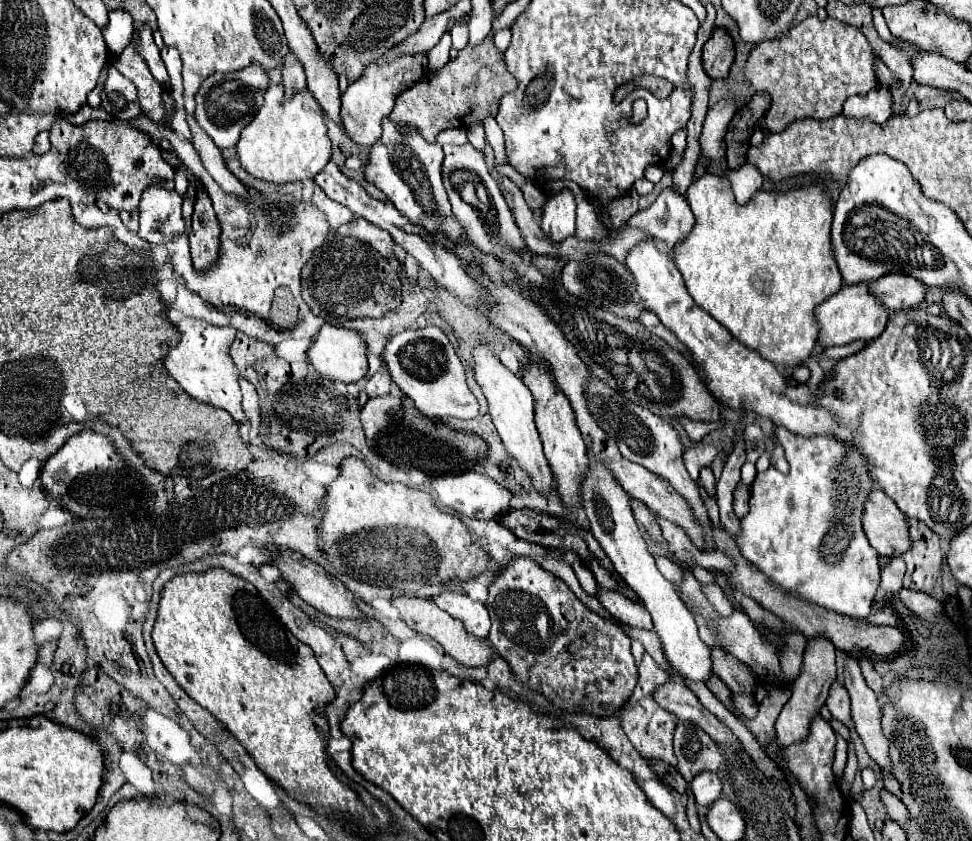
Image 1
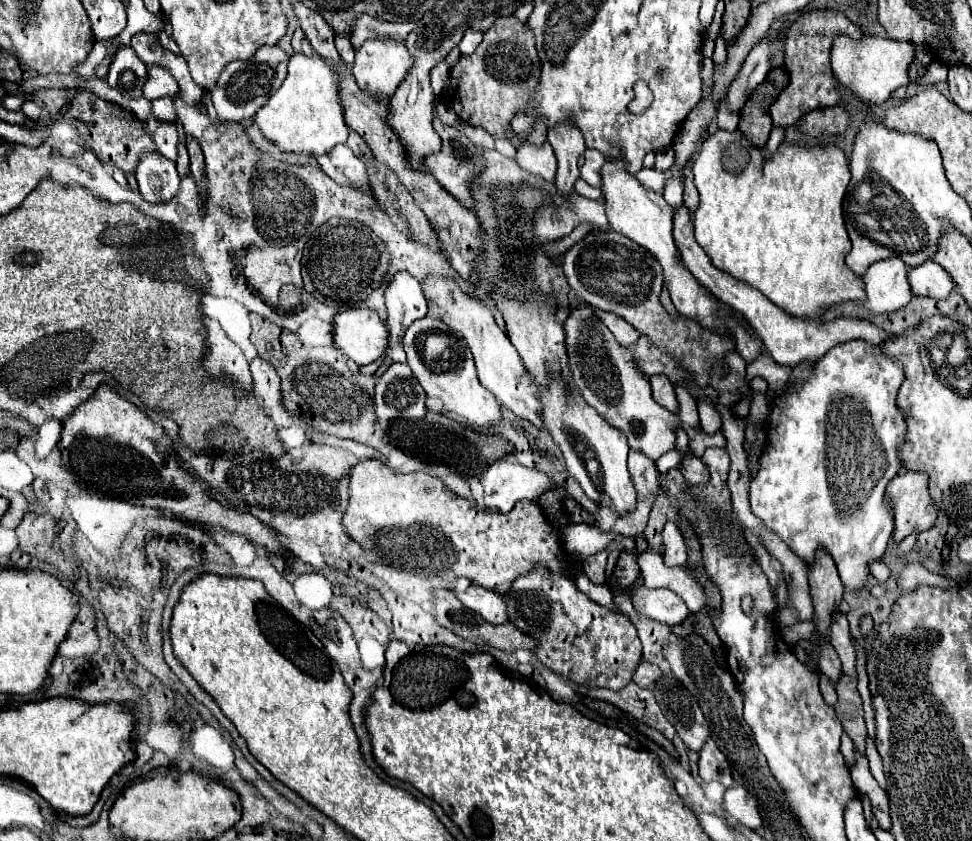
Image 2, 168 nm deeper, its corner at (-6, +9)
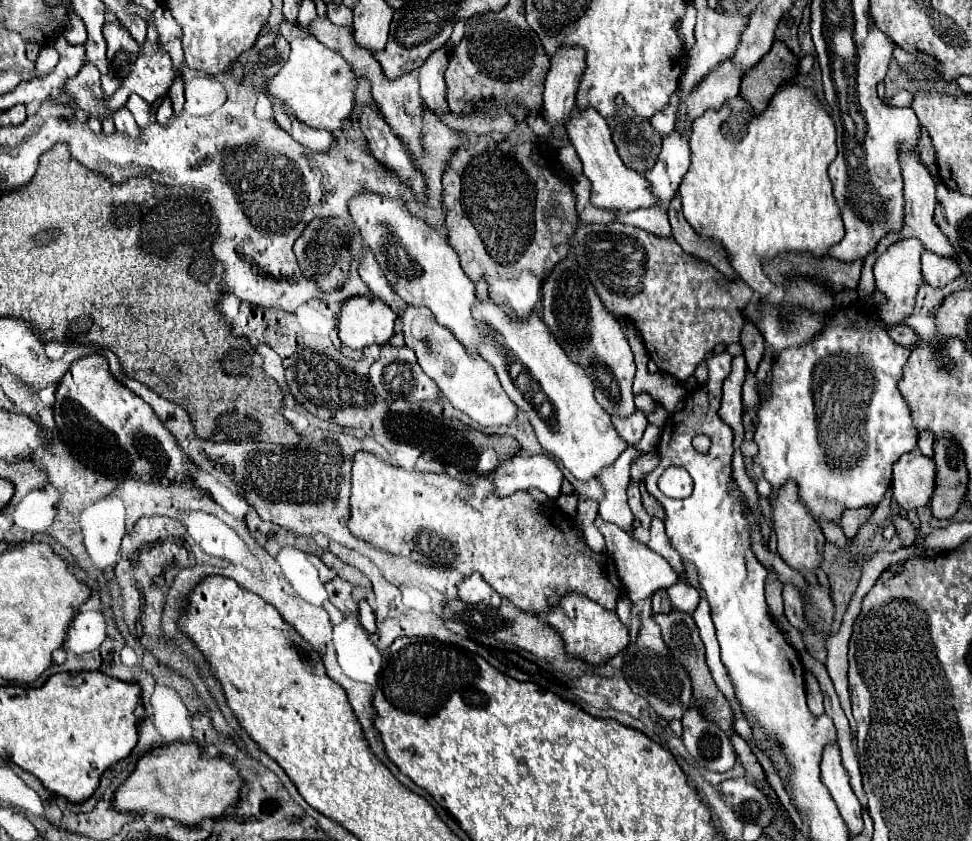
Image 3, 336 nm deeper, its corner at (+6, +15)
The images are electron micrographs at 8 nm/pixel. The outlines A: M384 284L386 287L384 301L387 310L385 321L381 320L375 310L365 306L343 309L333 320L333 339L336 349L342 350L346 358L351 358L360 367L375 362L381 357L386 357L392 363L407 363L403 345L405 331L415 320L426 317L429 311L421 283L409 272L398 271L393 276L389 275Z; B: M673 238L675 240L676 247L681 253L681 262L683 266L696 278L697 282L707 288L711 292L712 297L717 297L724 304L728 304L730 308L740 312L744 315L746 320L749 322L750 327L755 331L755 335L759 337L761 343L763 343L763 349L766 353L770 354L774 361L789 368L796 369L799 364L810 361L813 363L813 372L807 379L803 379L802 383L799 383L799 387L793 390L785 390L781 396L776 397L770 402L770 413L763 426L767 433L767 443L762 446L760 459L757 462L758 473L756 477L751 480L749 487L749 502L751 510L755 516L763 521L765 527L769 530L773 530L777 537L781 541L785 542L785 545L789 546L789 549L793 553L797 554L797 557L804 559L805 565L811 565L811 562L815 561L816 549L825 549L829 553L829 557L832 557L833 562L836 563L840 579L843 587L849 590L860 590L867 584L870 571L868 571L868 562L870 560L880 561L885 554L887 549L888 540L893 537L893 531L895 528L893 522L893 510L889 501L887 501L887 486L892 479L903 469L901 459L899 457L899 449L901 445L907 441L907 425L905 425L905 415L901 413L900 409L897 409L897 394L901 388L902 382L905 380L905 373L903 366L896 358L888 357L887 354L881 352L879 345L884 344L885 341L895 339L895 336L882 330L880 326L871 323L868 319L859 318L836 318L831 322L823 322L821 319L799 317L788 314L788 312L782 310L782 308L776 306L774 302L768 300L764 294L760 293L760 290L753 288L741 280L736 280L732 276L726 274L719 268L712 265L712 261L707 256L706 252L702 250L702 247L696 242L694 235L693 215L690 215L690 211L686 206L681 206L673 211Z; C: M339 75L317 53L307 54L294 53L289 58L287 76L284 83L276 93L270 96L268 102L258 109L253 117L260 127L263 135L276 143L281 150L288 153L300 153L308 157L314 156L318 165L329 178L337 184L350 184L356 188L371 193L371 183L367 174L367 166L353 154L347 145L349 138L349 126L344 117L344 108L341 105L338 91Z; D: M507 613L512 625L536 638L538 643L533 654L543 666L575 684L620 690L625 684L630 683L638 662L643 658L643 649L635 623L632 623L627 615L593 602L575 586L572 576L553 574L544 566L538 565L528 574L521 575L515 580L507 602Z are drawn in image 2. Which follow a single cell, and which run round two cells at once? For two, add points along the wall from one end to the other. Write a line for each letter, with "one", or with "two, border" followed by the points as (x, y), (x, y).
A: two, border (385, 321), (384, 323), (388, 330), (388, 345), (384, 352), (385, 356)
B: two, border (878, 346), (860, 338), (849, 339), (834, 345), (813, 363)
C: two, border (346, 143), (336, 144), (327, 152), (314, 156)
D: one

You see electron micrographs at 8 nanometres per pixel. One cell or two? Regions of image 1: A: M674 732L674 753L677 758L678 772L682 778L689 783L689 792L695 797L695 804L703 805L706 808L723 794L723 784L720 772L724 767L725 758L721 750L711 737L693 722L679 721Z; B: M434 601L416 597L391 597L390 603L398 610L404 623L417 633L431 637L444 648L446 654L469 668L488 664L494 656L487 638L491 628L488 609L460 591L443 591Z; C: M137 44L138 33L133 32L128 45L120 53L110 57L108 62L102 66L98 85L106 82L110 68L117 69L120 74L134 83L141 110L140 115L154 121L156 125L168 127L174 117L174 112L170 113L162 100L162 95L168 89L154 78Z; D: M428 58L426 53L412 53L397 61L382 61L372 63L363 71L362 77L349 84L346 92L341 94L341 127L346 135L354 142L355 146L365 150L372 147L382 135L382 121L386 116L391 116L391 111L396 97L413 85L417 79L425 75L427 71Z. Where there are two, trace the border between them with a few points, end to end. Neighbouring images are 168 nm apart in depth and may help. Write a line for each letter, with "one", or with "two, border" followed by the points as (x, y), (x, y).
A: two, border (719, 774), (704, 770), (690, 783)
B: two, border (433, 602), (457, 618), (462, 623), (464, 629), (470, 634), (486, 639)
C: one
D: one

